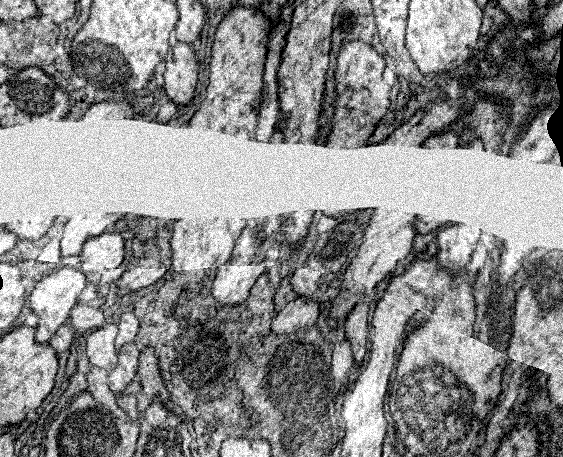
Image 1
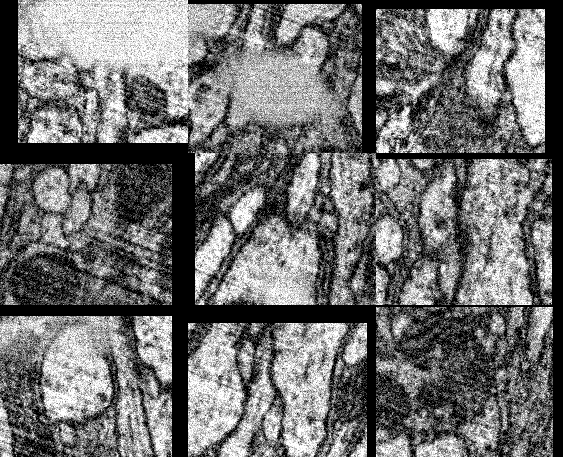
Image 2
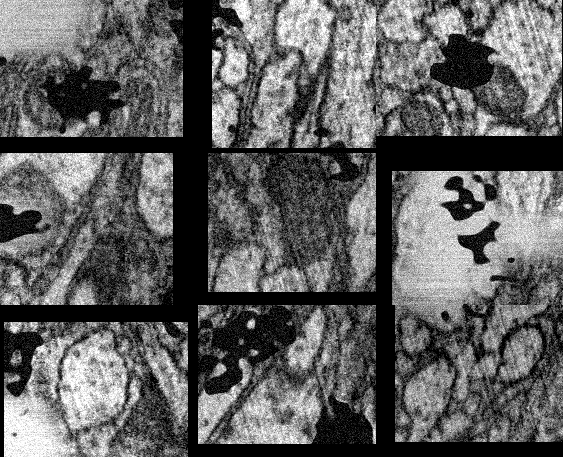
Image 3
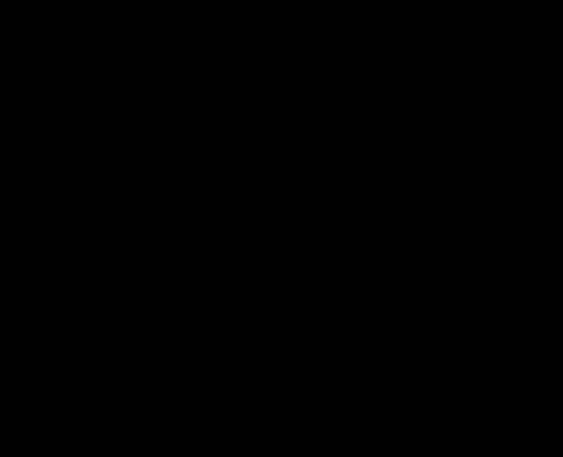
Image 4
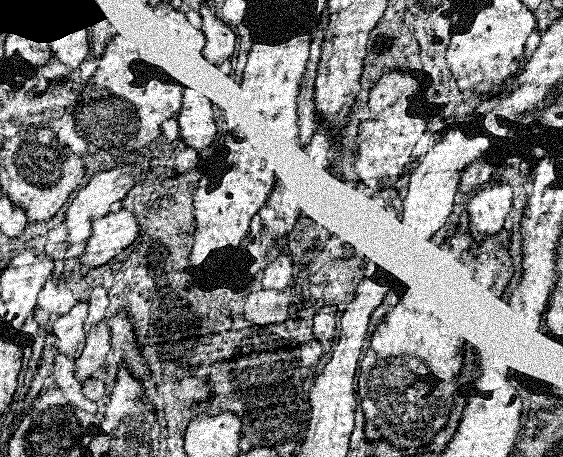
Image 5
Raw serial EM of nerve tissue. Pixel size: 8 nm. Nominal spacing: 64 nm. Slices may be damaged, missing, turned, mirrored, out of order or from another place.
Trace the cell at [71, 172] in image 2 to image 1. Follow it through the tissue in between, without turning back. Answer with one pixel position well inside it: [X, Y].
[128, 325]

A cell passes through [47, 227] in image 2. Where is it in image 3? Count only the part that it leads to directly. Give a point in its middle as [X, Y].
[70, 50]

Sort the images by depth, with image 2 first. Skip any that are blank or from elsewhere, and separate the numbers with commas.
2, 3, 1, 5

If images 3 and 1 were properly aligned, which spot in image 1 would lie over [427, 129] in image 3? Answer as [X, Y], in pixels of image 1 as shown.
[32, 101]

